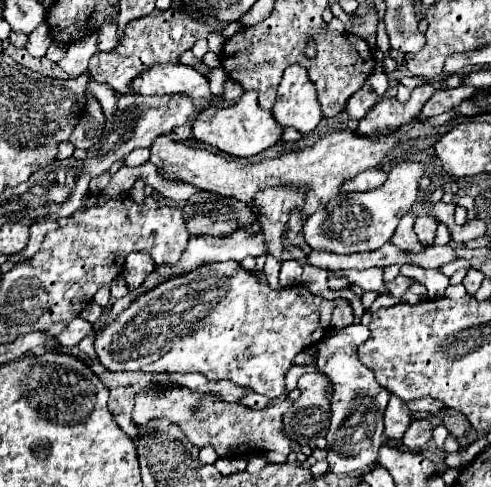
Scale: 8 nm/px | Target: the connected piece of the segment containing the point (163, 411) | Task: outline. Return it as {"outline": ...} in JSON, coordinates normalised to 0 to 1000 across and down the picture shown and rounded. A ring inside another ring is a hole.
{"outline":[[[289,799],[277,815],[273,864],[277,873],[297,873],[301,864],[346,864],[358,869],[379,897],[403,914],[432,914],[448,938],[493,938],[521,922],[562,926],[587,934],[595,926],[591,901],[574,889],[574,852],[582,836],[595,836],[595,823],[578,823],[550,840],[509,840],[485,828],[456,828],[432,815],[407,815],[387,799],[338,799],[338,803],[301,803]]]}

